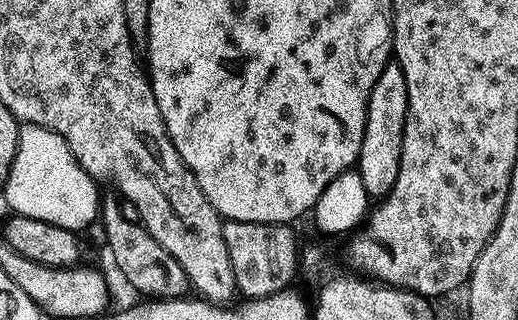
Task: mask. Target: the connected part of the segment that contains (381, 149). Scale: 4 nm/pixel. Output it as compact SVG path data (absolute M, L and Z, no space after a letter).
M391 61L376 77L376 85L372 85L372 93L368 97L366 110L366 128L364 141L360 145L360 153L356 170L364 181L364 189L371 197L389 195L394 188L398 172L398 152L402 146L404 121L408 109L408 89L404 85L404 73L397 62Z

